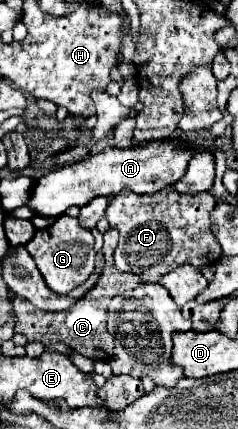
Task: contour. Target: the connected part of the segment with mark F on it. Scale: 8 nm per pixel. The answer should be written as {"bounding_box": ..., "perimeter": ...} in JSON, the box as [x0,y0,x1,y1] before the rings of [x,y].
{"bounding_box":[106,188,222,284],"perimeter":[[[164,188],[148,196],[134,192],[116,194],[106,210],[110,228],[120,232],[120,242],[114,252],[116,268],[138,274],[144,284],[154,284],[160,276],[182,264],[202,268],[216,262],[222,256],[222,248],[210,230],[210,212],[214,206],[216,200],[210,192],[184,196],[174,188]]]}

